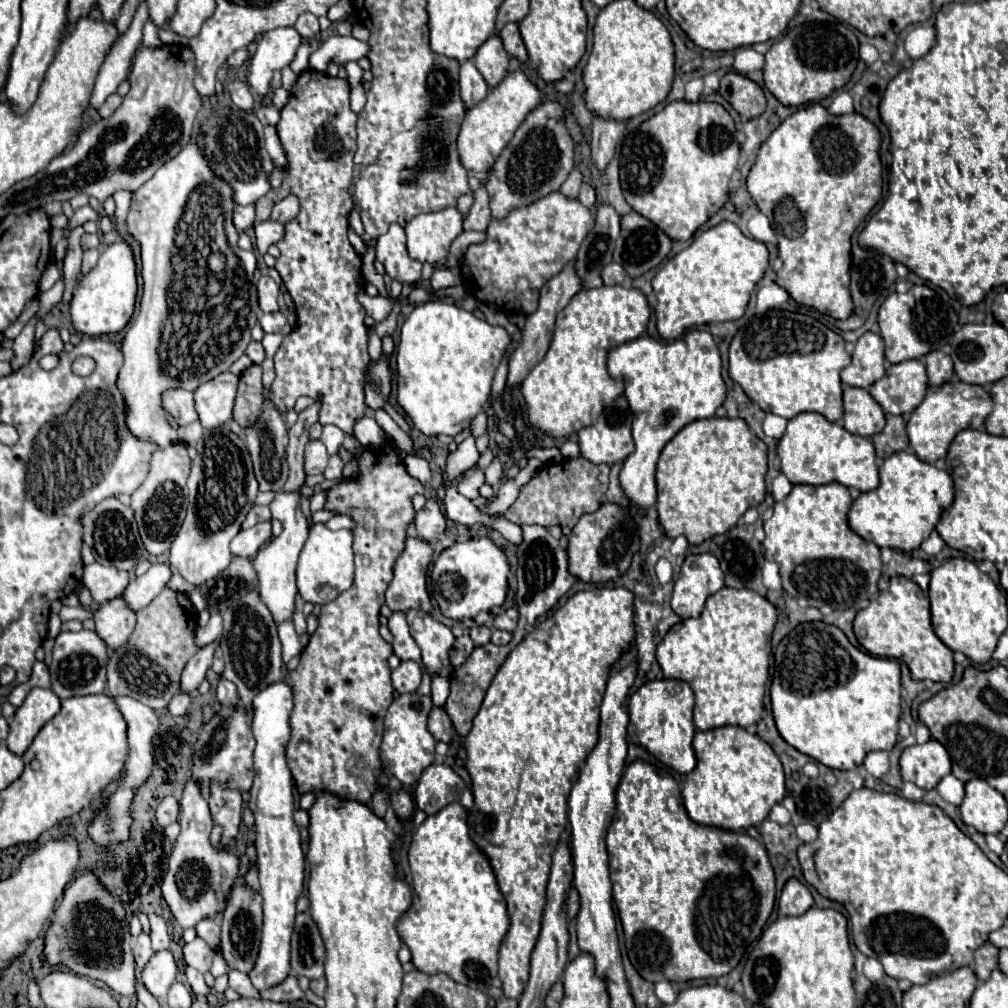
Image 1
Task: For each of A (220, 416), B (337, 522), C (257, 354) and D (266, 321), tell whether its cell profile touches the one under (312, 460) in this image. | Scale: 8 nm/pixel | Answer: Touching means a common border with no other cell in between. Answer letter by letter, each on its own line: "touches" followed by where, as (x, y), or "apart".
A: apart
B: apart
C: apart
D: apart

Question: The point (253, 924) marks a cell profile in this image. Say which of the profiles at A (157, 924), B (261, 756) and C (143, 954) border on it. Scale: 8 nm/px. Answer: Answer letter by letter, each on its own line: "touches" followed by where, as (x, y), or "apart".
A: apart
B: touches (260, 934)
C: apart

